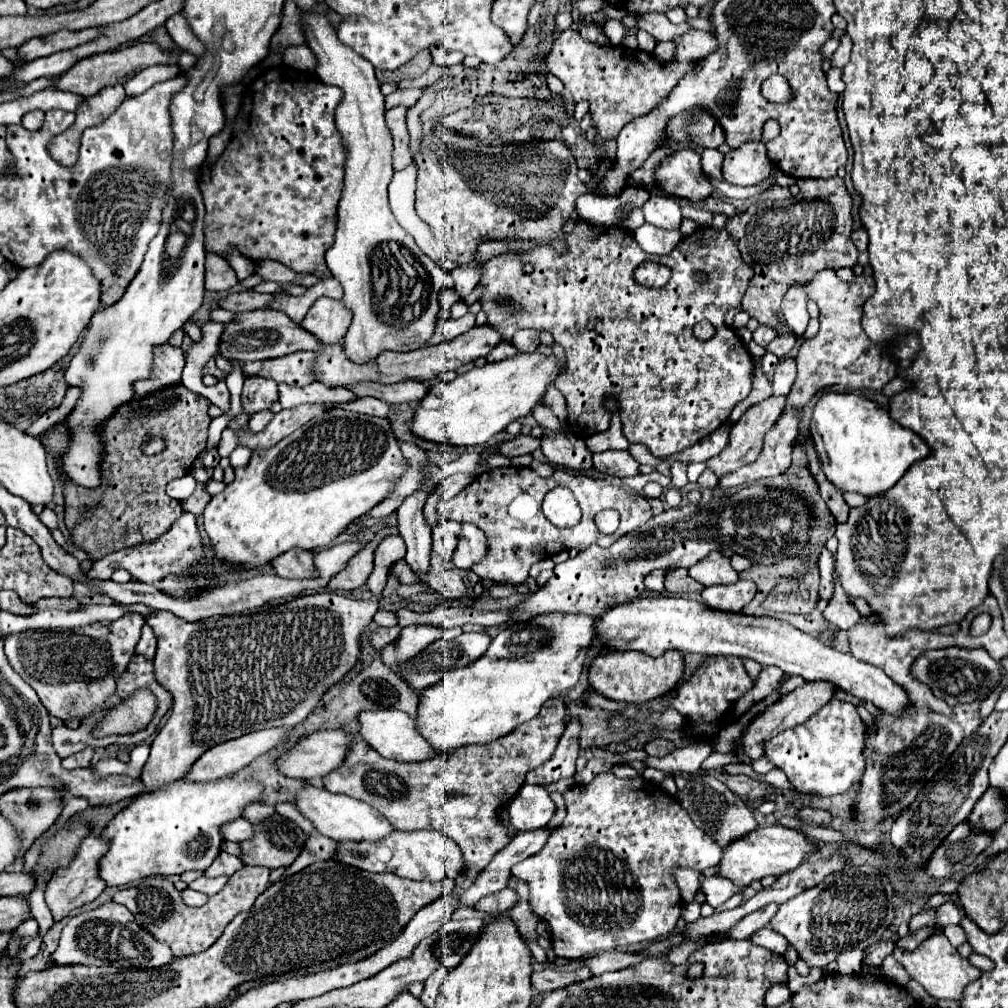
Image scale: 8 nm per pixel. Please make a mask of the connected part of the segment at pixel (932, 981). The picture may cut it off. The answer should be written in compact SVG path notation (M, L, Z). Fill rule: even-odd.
M933 934L933 936L929 936L913 952L895 946L893 948L893 956L905 966L905 970L911 974L911 978L917 980L937 1000L941 1000L941 998L961 1000L963 988L971 980L977 980L981 976L981 970L975 968L975 966L971 966L967 958L961 958L959 952L957 952L957 948L951 946L951 942L947 940L945 934Z

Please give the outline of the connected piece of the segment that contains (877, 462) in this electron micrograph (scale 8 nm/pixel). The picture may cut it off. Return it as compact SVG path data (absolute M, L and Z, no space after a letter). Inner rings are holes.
M835 392L821 396L821 400L817 402L817 406L813 410L813 422L825 444L825 452L827 452L823 470L827 474L829 482L833 482L841 492L859 492L863 496L885 494L889 488L893 488L897 484L897 480L907 472L907 468L911 464L915 464L917 460L923 460L931 452L931 448L925 446L925 440L921 440L921 436L917 436L915 432L897 424L889 416L887 408L883 408L877 402L871 402L863 396L835 394Z

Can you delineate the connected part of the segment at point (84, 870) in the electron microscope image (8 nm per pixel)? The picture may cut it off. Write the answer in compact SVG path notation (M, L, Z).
M97 836L85 838L85 840L81 842L81 846L79 846L79 850L77 850L77 854L75 854L71 866L67 866L65 870L59 870L59 872L49 880L49 884L47 884L47 888L45 888L45 902L47 902L47 906L51 908L55 922L59 922L59 920L63 920L65 916L69 916L71 910L81 908L81 906L93 902L93 900L105 890L105 882L99 878L97 864L99 864L99 858L105 854L107 846L109 846L109 844L107 844L105 840L101 840L101 838L97 838Z

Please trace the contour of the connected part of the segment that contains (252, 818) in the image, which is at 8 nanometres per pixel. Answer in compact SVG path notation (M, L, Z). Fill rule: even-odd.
M253 802L253 804L247 804L247 806L245 806L243 816L245 816L251 824L255 824L255 822L261 822L261 820L269 818L273 812L275 812L273 806L265 806L265 804L257 804L257 802Z

